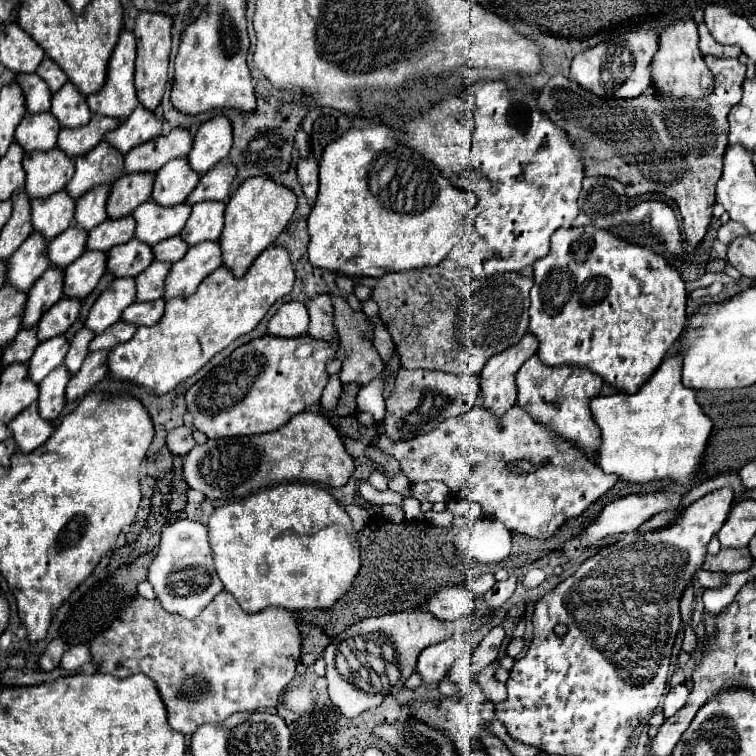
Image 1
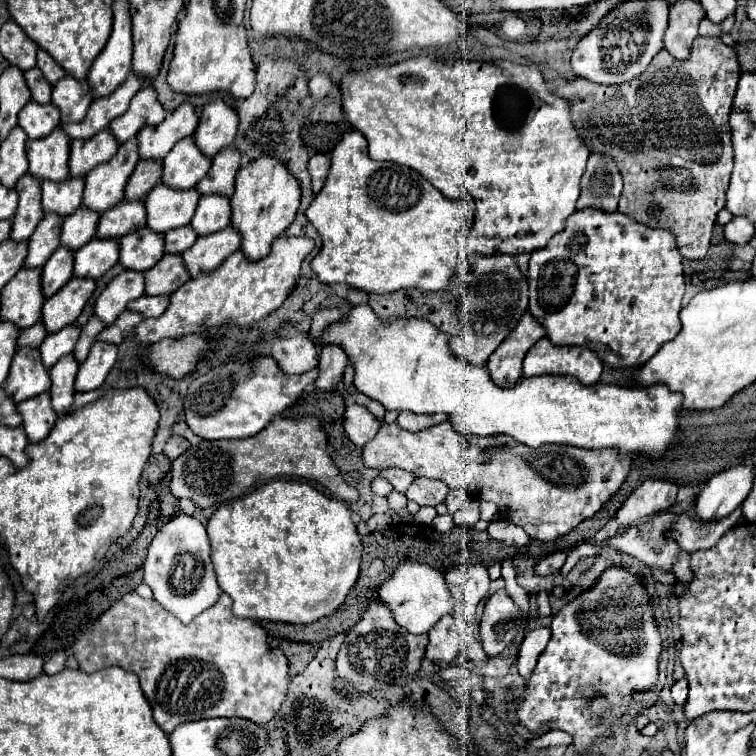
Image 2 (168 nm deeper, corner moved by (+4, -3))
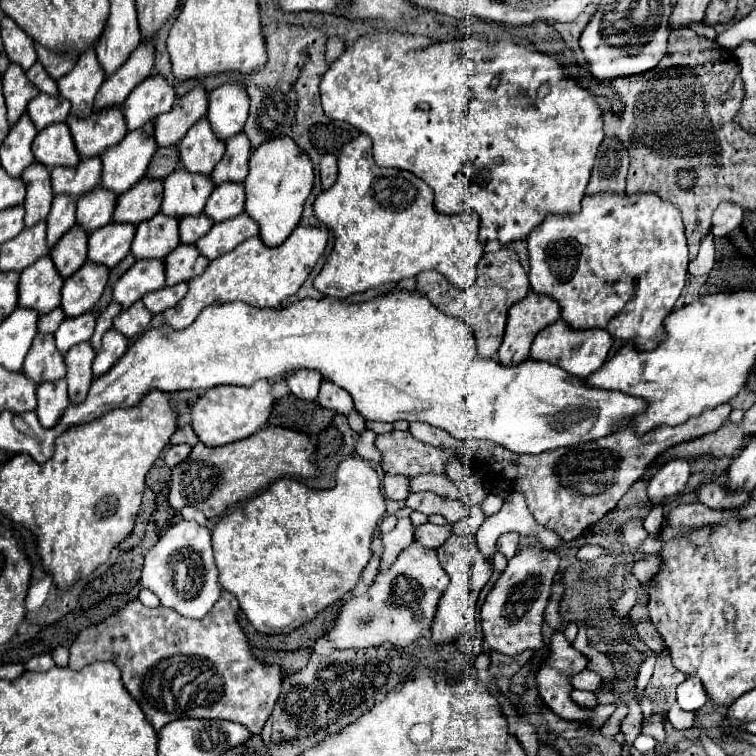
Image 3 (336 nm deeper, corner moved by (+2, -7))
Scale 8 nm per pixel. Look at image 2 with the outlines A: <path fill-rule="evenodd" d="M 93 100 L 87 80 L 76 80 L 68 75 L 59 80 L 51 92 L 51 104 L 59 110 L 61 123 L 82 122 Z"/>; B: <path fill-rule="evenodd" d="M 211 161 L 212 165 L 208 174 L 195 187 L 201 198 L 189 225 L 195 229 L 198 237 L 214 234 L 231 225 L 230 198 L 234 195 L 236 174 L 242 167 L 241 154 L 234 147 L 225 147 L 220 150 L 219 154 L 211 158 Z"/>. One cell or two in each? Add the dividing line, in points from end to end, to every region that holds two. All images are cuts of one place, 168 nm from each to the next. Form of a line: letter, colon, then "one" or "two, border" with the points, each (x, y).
A: one
B: two, border (201, 197), (215, 193), (220, 196), (226, 196), (229, 199)

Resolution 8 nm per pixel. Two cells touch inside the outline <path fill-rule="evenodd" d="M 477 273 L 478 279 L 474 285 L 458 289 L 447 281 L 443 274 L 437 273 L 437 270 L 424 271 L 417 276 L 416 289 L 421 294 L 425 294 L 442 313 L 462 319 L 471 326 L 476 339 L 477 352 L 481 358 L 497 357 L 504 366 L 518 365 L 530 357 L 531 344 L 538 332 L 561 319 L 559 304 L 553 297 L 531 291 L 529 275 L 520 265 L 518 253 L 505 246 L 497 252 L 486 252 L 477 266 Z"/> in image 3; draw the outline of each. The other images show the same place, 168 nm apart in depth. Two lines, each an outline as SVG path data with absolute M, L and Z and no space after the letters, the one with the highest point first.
M505 246L497 252L486 252L477 266L477 273L478 279L474 285L470 286L470 288L458 289L457 286L447 281L447 278L445 278L443 274L437 273L437 270L424 271L417 276L416 289L421 292L421 294L425 294L430 302L442 313L466 321L467 325L471 326L471 330L474 331L477 352L480 357L493 358L497 357L497 352L504 339L510 306L513 306L515 302L522 301L522 299L529 294L529 291L531 291L529 275L520 265L518 253Z
M529 291L522 301L515 302L508 310L504 339L497 352L497 360L504 366L514 366L524 362L530 357L531 344L538 332L559 319L561 312L555 298Z

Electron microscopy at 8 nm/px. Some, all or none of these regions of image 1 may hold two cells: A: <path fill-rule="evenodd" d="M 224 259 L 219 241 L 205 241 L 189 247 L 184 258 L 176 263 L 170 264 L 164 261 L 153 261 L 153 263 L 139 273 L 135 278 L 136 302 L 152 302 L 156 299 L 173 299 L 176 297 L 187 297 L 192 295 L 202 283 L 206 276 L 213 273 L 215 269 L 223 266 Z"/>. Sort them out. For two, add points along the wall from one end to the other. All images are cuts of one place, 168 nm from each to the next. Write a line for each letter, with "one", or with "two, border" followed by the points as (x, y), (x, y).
A: two, border (172, 264), (164, 281), (163, 297)

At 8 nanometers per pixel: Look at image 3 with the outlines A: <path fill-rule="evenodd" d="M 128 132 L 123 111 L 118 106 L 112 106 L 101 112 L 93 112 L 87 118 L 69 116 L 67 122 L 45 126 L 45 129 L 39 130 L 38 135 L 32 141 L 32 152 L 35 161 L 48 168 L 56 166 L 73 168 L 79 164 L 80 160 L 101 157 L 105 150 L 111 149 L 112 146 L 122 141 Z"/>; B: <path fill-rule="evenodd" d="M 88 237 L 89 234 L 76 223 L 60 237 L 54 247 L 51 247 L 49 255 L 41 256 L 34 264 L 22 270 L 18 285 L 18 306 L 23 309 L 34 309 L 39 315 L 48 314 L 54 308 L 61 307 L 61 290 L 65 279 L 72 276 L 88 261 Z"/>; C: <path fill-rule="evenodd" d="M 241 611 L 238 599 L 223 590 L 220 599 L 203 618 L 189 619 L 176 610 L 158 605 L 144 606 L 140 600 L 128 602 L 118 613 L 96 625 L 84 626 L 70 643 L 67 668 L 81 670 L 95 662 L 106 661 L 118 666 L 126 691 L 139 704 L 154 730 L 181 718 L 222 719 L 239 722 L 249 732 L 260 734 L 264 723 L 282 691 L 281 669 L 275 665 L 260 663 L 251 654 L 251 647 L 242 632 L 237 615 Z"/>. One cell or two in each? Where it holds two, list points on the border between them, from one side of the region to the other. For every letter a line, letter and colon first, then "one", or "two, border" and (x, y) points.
A: two, border (66, 122), (73, 141), (80, 159)
B: two, border (49, 254), (57, 272), (64, 279)
C: one

